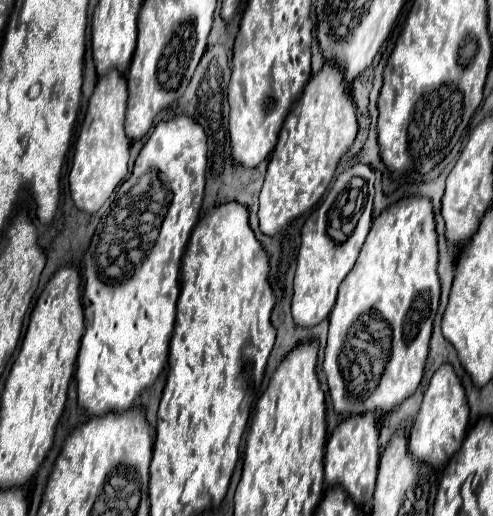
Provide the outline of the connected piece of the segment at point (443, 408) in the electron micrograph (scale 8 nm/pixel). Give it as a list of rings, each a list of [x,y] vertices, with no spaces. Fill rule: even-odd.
[[[443,364],[431,378],[429,388],[423,396],[421,410],[415,418],[415,426],[409,436],[409,450],[415,458],[425,460],[437,468],[443,468],[449,458],[459,450],[469,424],[469,406],[461,380],[457,378],[451,364]]]

